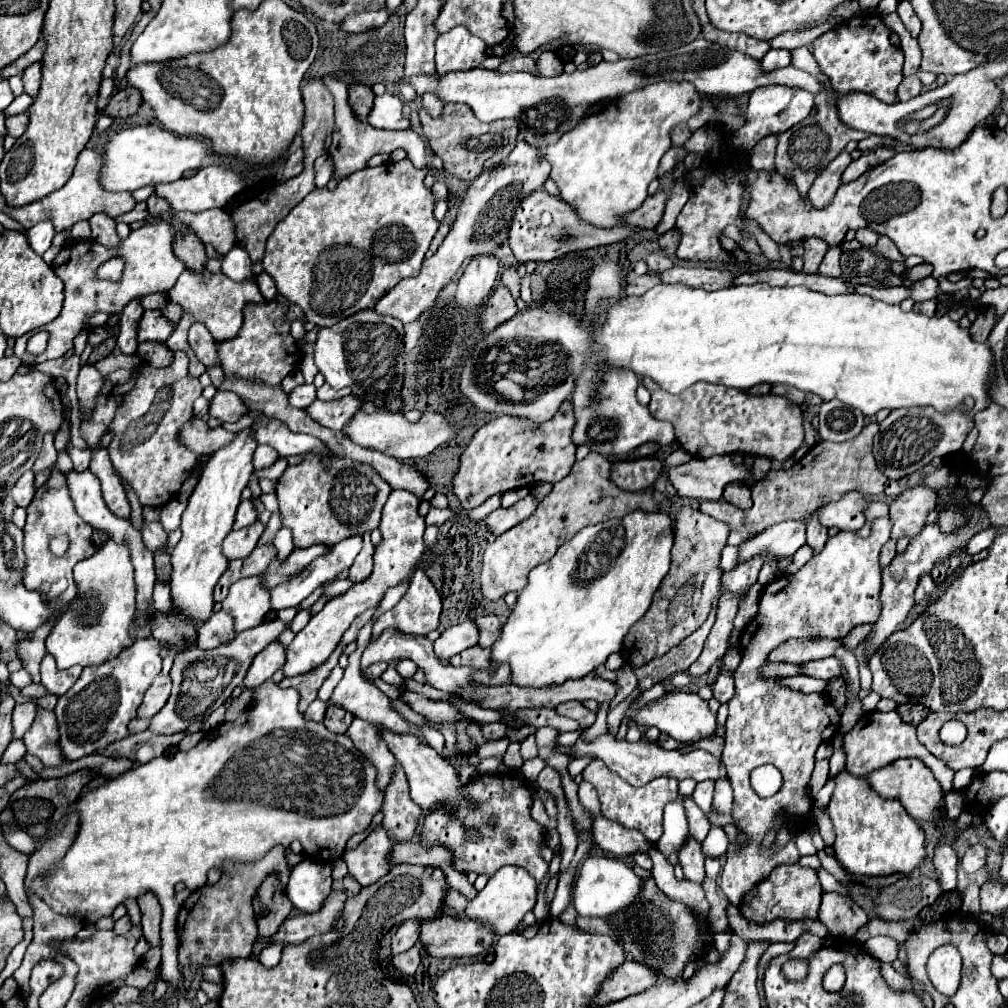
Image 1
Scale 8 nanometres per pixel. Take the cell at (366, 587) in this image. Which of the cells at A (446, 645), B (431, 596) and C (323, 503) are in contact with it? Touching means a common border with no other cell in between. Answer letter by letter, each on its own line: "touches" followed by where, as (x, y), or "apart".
A: apart
B: touches (417, 570)
C: touches (380, 514)

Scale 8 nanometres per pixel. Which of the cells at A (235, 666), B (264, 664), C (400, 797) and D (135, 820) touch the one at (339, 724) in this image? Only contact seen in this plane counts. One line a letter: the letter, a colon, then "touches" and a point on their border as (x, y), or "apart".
A: apart
B: apart
C: apart
D: touches (331, 730)

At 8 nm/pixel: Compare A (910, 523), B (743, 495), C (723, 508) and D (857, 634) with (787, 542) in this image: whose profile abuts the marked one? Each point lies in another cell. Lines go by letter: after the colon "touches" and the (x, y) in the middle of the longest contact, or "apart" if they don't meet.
A: apart
B: apart
C: touches (769, 527)
D: apart

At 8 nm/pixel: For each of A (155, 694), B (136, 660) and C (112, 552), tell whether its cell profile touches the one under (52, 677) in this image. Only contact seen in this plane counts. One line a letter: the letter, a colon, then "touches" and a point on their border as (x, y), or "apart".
A: apart
B: touches (73, 684)
C: touches (57, 664)

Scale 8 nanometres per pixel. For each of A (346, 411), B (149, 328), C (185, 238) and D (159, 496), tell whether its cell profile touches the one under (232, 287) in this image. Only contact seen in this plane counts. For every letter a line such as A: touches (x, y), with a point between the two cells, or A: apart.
A: apart
B: touches (171, 333)
C: touches (194, 271)
D: touches (188, 361)

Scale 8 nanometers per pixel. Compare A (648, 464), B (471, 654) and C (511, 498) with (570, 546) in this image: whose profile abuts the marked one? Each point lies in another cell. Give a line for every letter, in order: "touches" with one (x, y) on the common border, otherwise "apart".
A: apart
B: touches (491, 657)
C: apart

